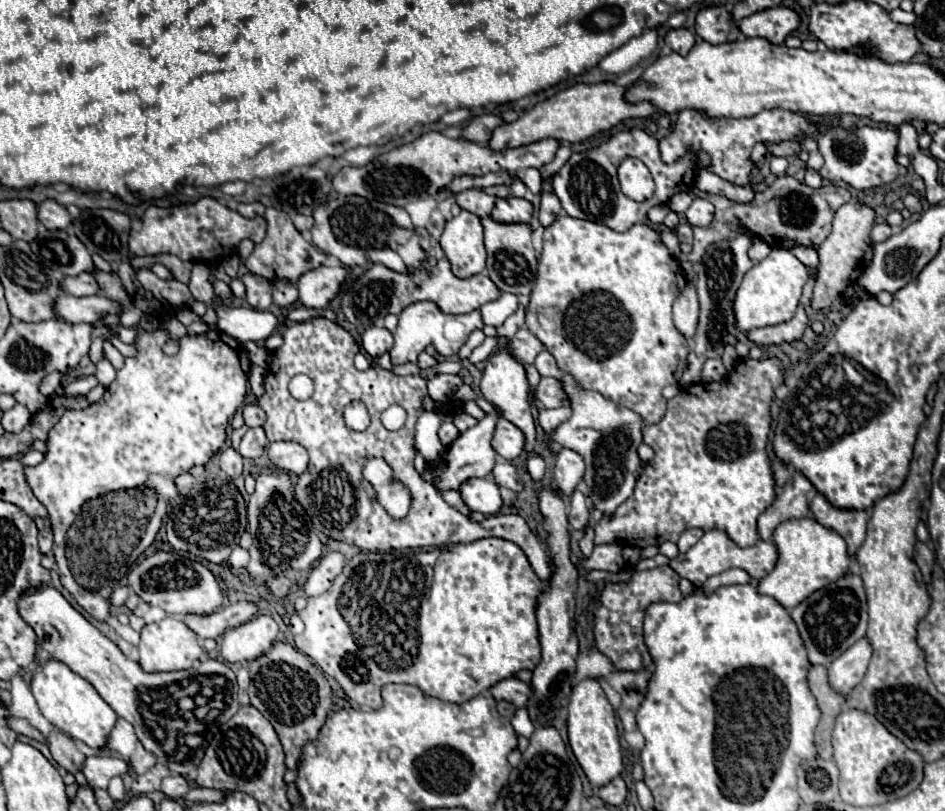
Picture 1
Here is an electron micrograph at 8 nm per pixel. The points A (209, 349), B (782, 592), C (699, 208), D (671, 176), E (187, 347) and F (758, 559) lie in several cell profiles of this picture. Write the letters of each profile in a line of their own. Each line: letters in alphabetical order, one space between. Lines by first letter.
A E
B
C
D
F

